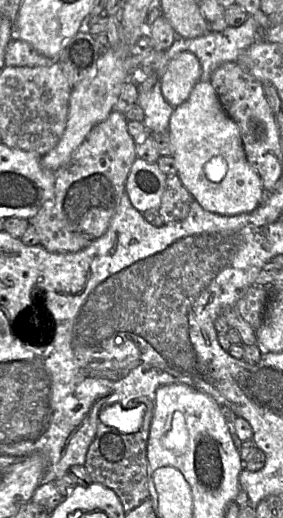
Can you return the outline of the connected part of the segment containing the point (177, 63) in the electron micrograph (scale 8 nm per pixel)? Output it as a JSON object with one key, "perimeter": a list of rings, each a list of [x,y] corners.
{"perimeter":[[[190,51],[177,54],[168,64],[162,78],[162,94],[174,108],[185,102],[200,81],[199,59]]]}

